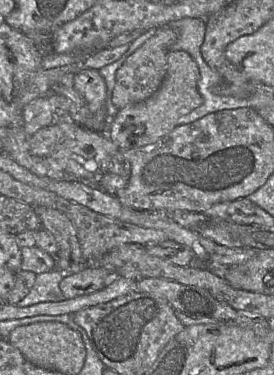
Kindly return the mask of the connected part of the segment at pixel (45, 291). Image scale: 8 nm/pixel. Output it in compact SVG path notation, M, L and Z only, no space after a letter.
M57 269L38 274L30 292L16 305L27 307L41 302L63 301L65 298L59 287L59 283L63 278L64 274Z

